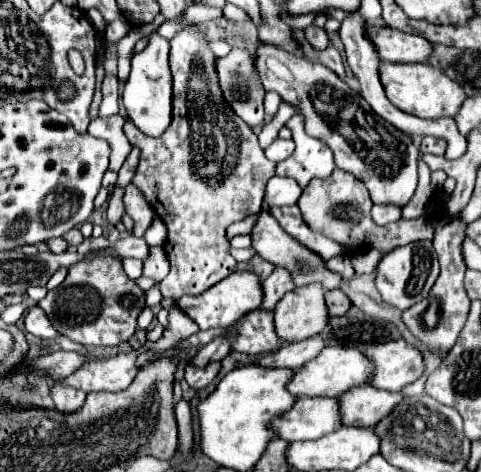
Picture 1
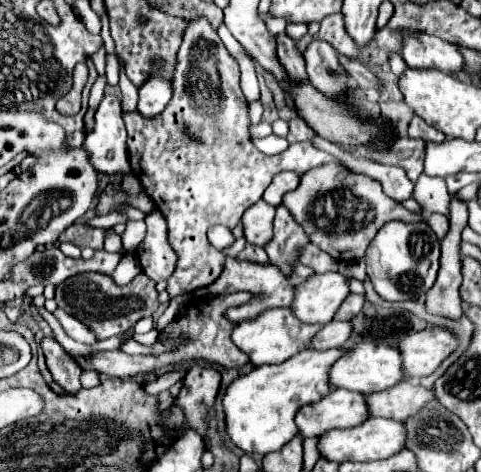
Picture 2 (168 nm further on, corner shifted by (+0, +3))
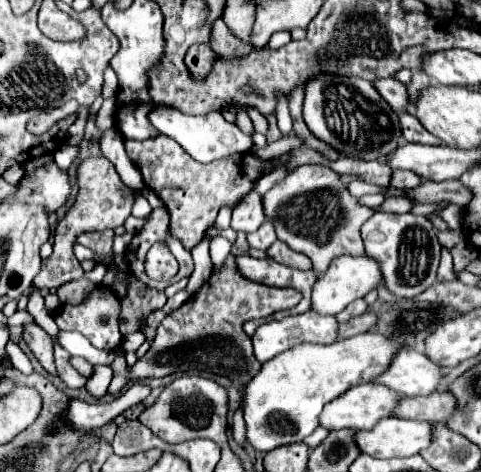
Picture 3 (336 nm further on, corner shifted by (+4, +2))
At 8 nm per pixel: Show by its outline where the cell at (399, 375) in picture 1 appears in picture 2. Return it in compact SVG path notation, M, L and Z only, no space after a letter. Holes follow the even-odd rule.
M426 328L412 332L398 342L402 352L402 380L418 380L432 374L440 362L456 350L456 336L446 328Z

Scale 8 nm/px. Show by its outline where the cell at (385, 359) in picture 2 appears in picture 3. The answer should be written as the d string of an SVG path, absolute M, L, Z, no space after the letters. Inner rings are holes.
M402 349L390 369L374 381L396 389L404 397L418 397L434 393L442 377L444 369L434 365L422 351Z

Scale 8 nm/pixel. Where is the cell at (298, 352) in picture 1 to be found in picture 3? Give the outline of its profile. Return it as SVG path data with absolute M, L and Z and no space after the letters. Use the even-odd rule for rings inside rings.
M364 313L364 315L358 315L354 319L350 319L348 323L340 323L338 327L338 337L354 337L358 333L364 333L364 331L370 331L374 325L376 325L378 317L376 313Z

